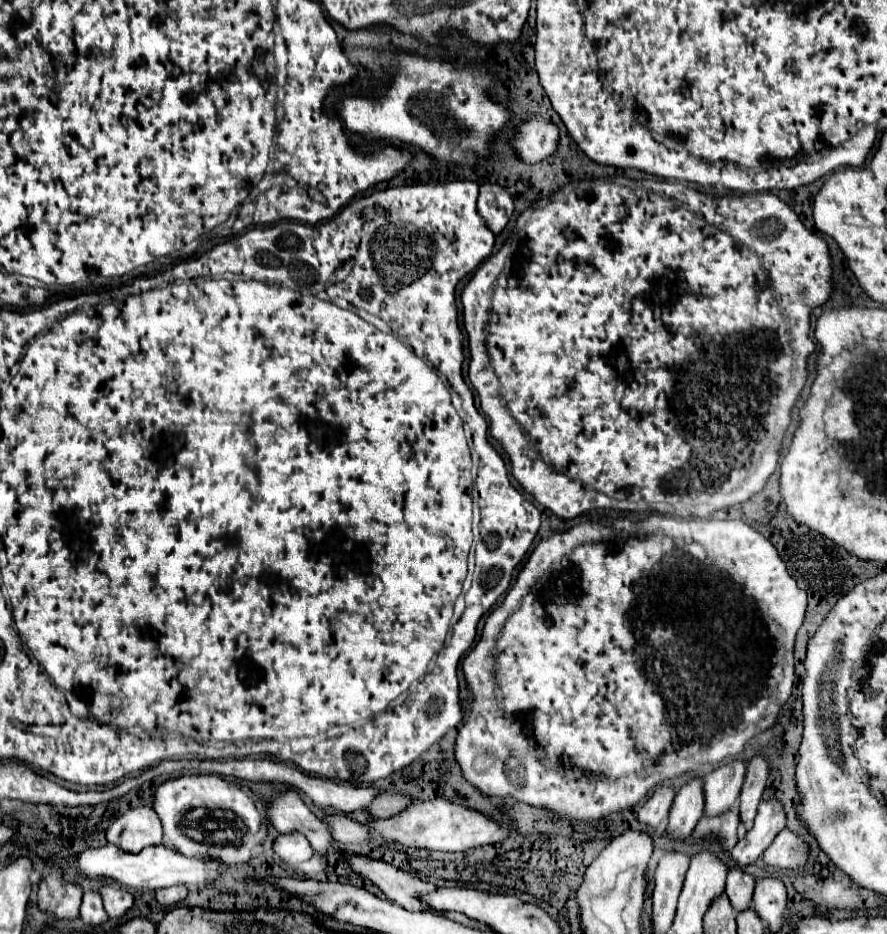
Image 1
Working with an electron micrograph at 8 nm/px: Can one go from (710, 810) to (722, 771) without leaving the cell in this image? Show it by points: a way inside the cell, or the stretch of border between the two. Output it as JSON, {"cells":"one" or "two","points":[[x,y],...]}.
{"cells":"one","points":[[713,790]]}

